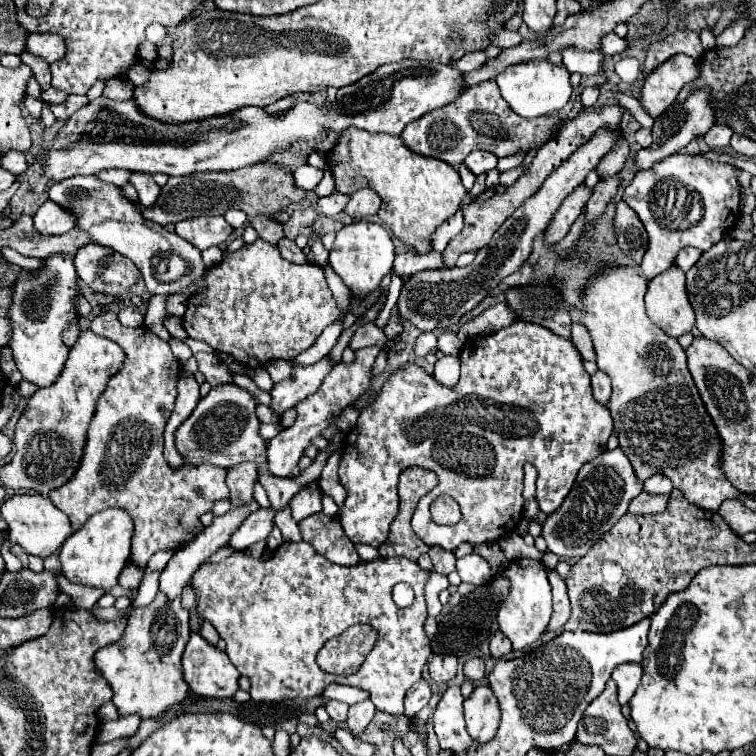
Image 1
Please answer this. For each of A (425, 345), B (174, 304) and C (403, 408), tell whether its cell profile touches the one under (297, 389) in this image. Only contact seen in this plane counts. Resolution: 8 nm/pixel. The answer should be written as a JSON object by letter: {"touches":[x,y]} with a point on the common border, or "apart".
{"A":"apart","B":"apart","C":"apart"}

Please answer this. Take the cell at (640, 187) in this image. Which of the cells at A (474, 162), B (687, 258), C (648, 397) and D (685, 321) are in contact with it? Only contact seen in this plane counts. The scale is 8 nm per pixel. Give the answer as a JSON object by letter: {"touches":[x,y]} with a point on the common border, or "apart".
{"A":"apart","B":{"touches":[684,247]},"C":{"touches":[642,275]},"D":{"touches":[660,273]}}

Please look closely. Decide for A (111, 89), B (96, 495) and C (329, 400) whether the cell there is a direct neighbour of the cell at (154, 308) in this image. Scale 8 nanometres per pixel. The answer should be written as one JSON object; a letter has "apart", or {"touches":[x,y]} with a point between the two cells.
{"A":"apart","B":{"touches":[155,334]},"C":"apart"}

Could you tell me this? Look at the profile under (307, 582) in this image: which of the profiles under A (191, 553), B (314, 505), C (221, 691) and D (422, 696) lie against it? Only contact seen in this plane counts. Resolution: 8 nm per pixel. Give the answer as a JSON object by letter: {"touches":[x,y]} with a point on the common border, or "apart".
{"A":{"touches":[196,571]},"B":"apart","C":{"touches":[232,663]},"D":{"touches":[406,693]}}

